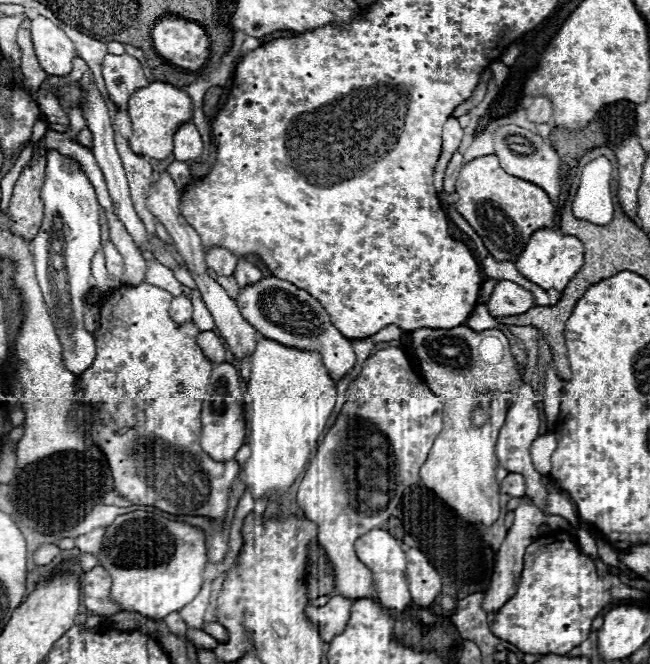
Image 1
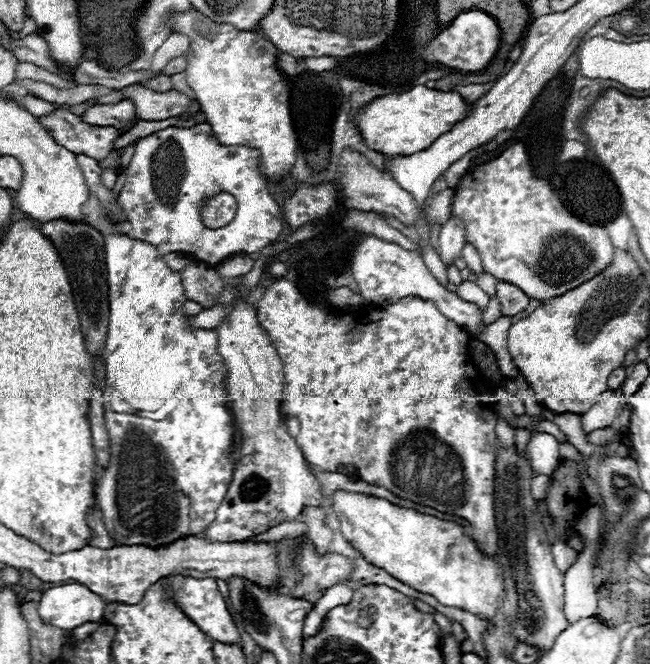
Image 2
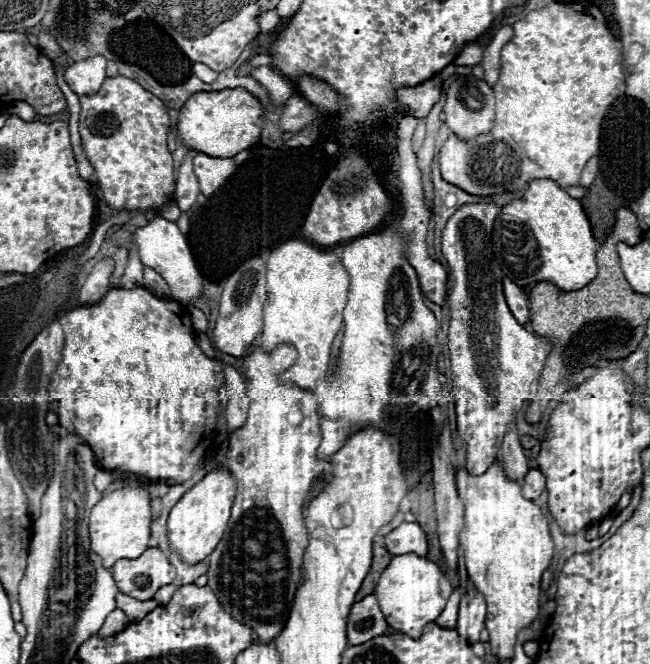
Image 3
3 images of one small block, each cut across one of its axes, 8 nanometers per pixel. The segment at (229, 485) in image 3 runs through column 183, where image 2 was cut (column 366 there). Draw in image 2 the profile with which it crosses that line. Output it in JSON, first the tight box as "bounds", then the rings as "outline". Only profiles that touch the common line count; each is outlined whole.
{"bounds":[334,492,502,620],"outline":[[[338,492],[334,496],[334,512],[340,520],[342,536],[362,552],[366,562],[374,562],[374,566],[382,566],[388,574],[394,574],[400,582],[408,584],[410,588],[434,596],[442,606],[460,608],[464,612],[470,612],[478,618],[490,620],[496,616],[498,610],[498,598],[502,596],[502,578],[496,558],[484,554],[476,542],[466,534],[464,526],[448,520],[440,520],[430,514],[420,514],[410,508],[400,508],[390,504],[388,500],[374,498],[374,496],[362,496],[362,494],[346,494]]]}

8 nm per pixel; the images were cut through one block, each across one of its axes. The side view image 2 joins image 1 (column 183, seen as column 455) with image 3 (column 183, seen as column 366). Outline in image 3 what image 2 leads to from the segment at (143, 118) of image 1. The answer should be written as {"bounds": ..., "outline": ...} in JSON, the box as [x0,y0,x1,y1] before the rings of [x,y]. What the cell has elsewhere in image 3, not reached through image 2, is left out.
{"bounds":[178,88,264,158],"outline":[[[226,88],[218,92],[192,94],[178,112],[178,138],[188,150],[204,150],[206,154],[220,154],[232,158],[234,154],[258,144],[264,126],[260,102],[242,88]]]}

